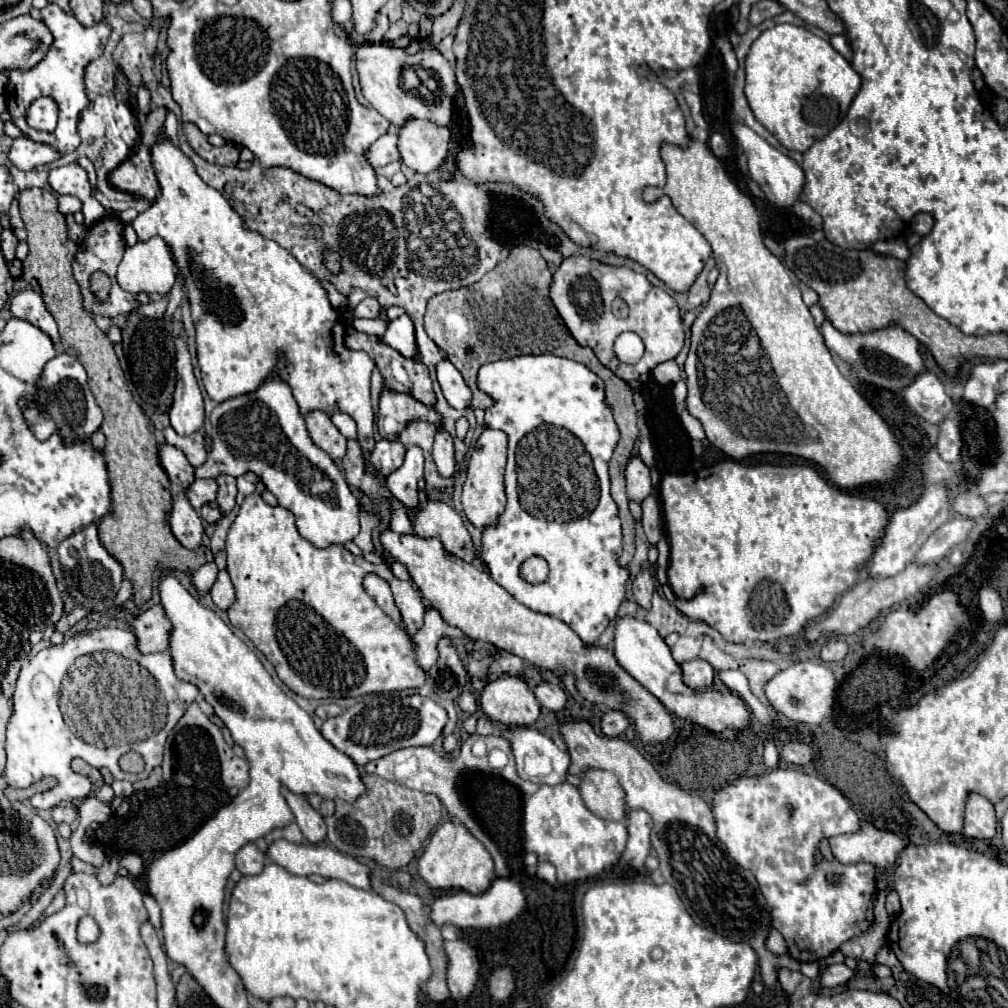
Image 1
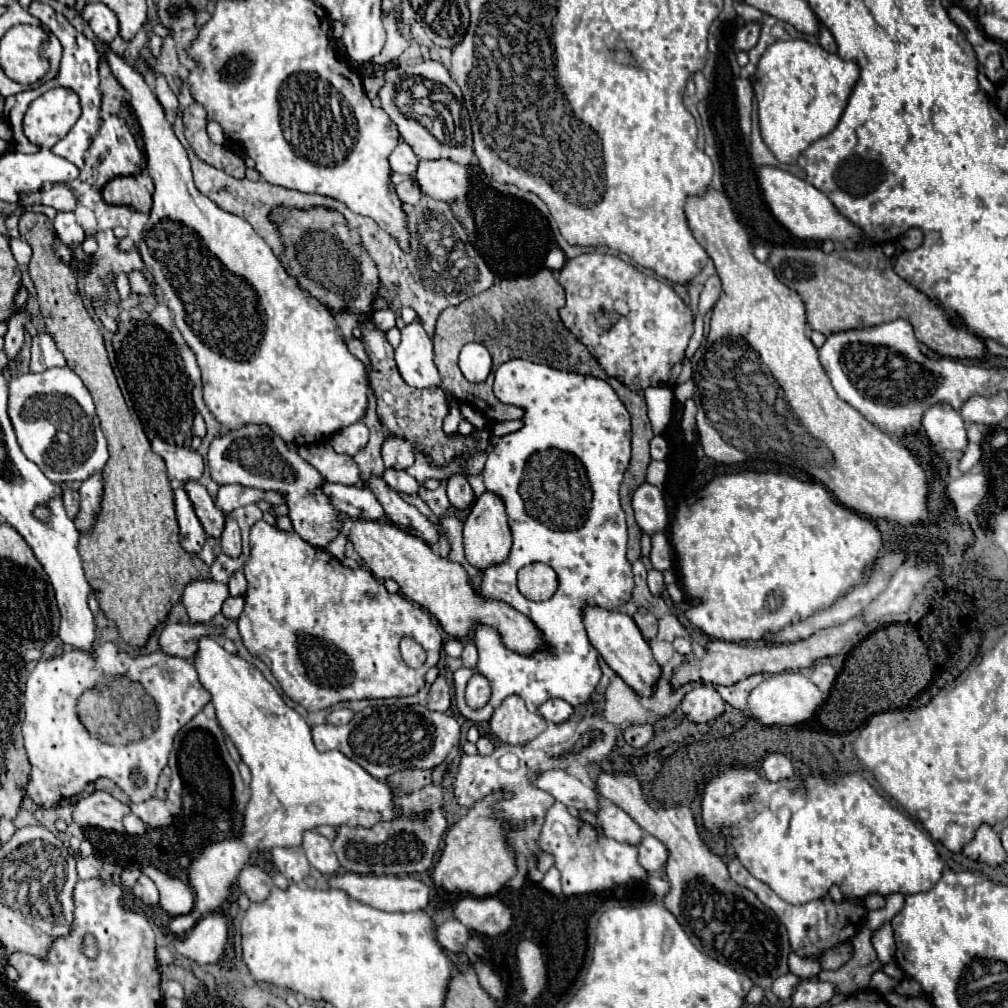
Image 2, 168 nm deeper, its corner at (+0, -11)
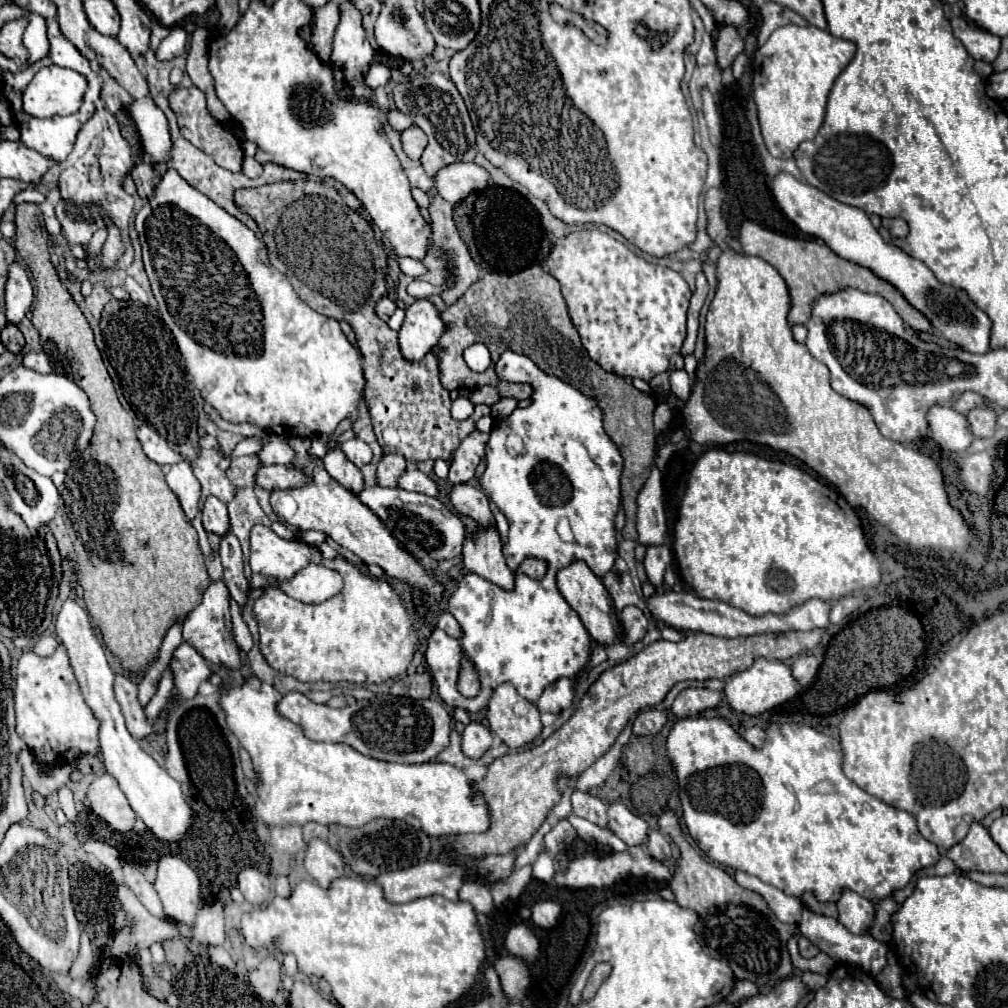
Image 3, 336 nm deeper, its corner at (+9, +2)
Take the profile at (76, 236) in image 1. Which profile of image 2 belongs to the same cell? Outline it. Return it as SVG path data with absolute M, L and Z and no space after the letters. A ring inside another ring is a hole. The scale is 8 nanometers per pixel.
M57 212L53 218L53 226L59 234L59 238L69 246L75 248L77 244L81 244L85 240L85 232L83 228L75 222L75 214L73 212Z

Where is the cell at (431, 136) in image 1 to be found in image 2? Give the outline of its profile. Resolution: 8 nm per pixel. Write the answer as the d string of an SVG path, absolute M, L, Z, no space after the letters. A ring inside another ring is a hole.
M421 162L417 182L425 194L441 202L465 200L469 192L469 170L455 162Z

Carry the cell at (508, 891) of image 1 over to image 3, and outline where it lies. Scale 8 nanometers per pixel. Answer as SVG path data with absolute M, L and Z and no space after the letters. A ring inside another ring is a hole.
M468 881L466 885L462 885L460 889L460 901L470 901L470 905L474 907L476 913L484 913L490 915L494 911L494 899L488 887L484 887L482 883L476 881Z

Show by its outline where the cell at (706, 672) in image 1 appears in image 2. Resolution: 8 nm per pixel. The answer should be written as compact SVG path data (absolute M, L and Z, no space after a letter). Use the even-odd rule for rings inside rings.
M699 684L681 702L681 710L685 712L689 722L695 724L715 720L717 716L723 714L723 708L725 702L713 684Z

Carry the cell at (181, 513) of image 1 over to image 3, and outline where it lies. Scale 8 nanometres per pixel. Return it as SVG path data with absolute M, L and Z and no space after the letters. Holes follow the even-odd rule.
M180 461L172 467L168 467L166 469L166 483L176 493L178 501L186 513L186 519L192 521L200 511L200 483L192 473L190 463Z

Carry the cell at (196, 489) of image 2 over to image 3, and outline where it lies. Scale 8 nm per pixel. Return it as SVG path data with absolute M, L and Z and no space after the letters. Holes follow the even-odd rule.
M206 497L204 505L202 505L202 523L204 529L216 535L226 535L226 531L230 529L230 521L228 521L228 509L222 501L218 501L216 497Z

